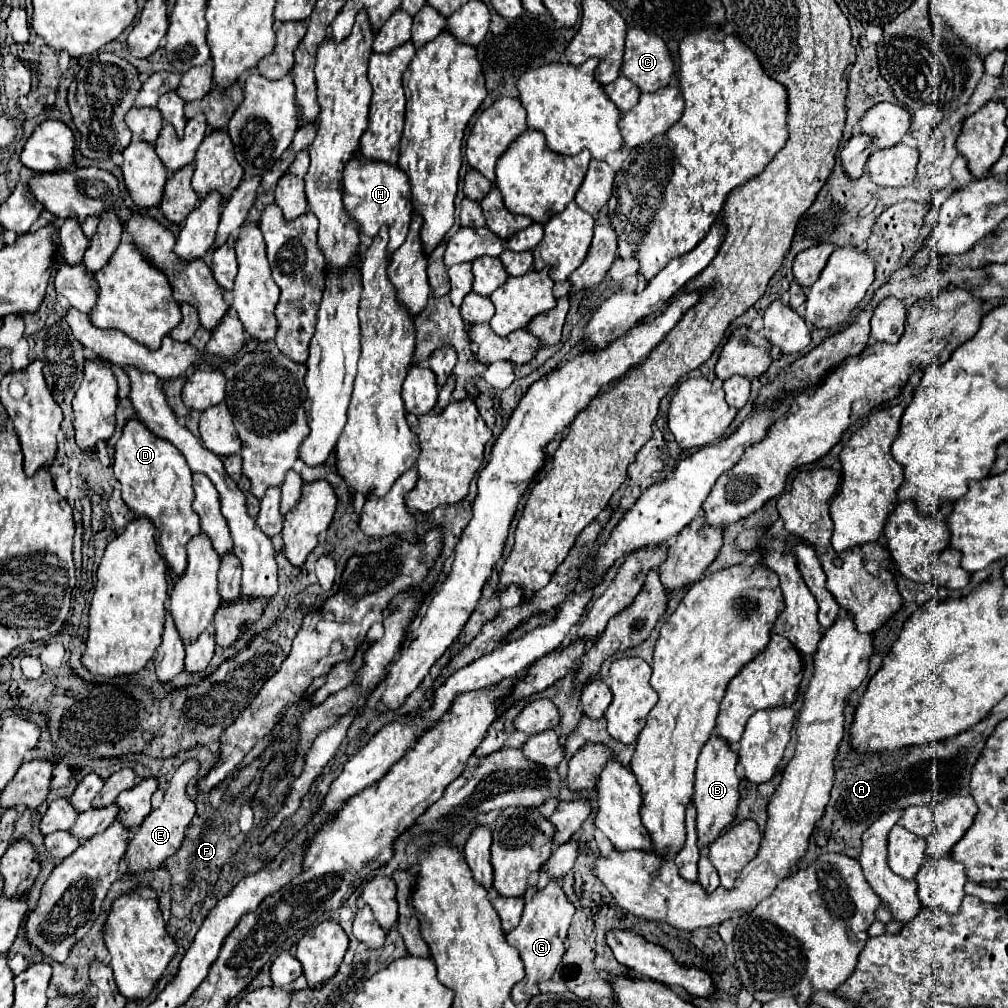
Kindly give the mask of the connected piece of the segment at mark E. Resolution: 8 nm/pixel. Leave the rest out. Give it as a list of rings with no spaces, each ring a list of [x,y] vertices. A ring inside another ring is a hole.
[[[189,759],[185,761],[173,775],[167,791],[165,791],[165,799],[163,803],[153,809],[143,823],[135,829],[135,833],[129,837],[129,849],[127,849],[127,859],[129,859],[129,871],[137,873],[143,869],[157,869],[165,863],[167,857],[171,857],[183,843],[185,837],[185,829],[189,827],[193,815],[195,815],[195,803],[187,793],[187,783],[199,773],[201,763],[197,759]]]

